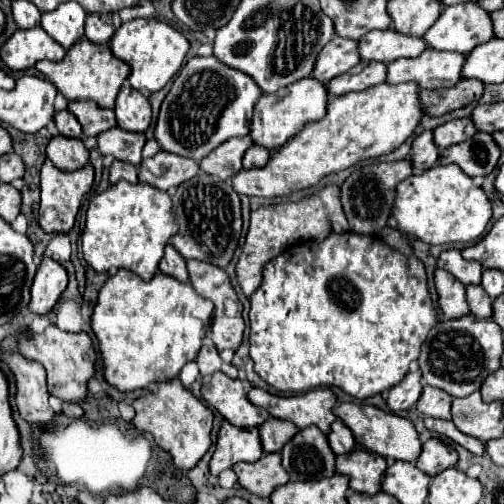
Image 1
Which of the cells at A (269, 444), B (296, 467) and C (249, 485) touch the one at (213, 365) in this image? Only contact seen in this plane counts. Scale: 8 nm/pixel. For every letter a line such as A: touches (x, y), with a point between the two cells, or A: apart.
A: apart
B: apart
C: apart

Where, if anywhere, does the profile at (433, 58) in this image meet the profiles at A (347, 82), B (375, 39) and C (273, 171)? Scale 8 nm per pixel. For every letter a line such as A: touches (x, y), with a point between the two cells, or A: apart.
A: touches (386, 73)
B: touches (408, 57)
C: touches (404, 82)

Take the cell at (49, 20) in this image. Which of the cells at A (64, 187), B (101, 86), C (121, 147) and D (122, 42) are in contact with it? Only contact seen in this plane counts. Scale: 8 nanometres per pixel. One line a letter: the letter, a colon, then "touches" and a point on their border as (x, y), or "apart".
A: apart
B: touches (74, 43)
C: apart
D: apart

